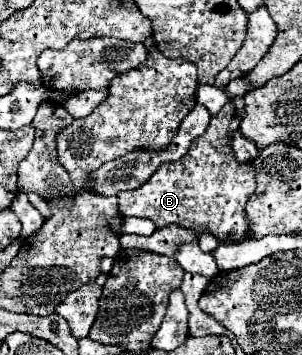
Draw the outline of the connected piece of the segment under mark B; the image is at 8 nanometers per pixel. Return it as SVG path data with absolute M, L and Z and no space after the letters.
M228 102L216 116L210 118L208 130L192 142L190 150L180 160L162 164L144 186L120 192L120 214L148 218L156 224L156 228L180 224L184 228L192 228L196 234L200 234L206 228L218 240L244 240L244 234L248 230L244 206L256 190L256 178L250 162L238 164L234 158L228 130L232 116L236 116L236 110L232 102Z

